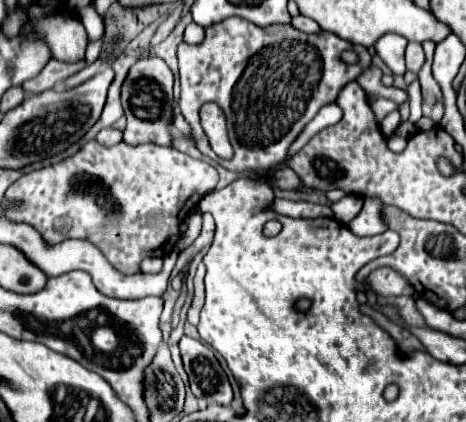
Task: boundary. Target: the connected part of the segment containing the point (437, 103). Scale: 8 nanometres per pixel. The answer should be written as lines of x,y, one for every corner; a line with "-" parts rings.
422,43
424,53
426,53
426,63
422,65
422,69
418,71
418,81
422,85
422,113
439,123
444,115
444,99
442,99
442,91
440,85
434,81
432,73
430,73
430,65
432,65
432,55
434,55
434,43

